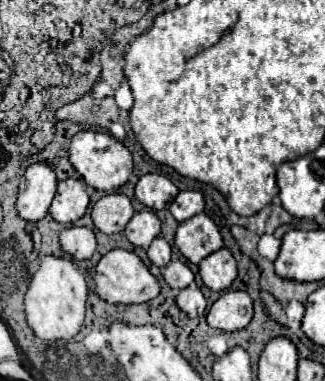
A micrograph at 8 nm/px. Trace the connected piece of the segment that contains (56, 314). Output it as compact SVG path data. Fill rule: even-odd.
M46 256L40 262L38 272L32 276L28 292L24 296L28 326L40 340L70 340L84 324L88 286L84 276L68 258Z

